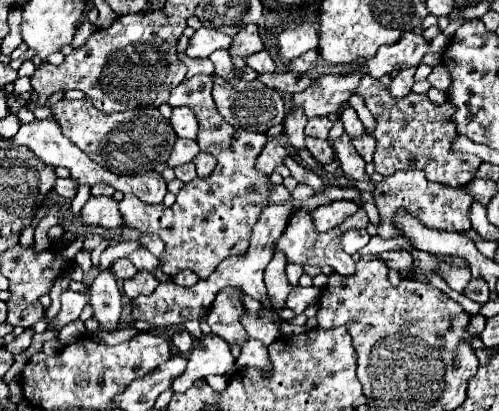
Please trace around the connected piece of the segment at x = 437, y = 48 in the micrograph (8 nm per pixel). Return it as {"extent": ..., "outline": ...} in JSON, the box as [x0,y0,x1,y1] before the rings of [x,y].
{"extent":[353,32,449,78],"outline":[[[405,32],[397,44],[379,48],[377,56],[353,66],[353,70],[363,70],[373,78],[381,78],[383,74],[395,74],[409,66],[419,66],[425,54],[441,54],[449,44],[449,38],[439,34],[433,40],[425,40],[421,34]]]}

